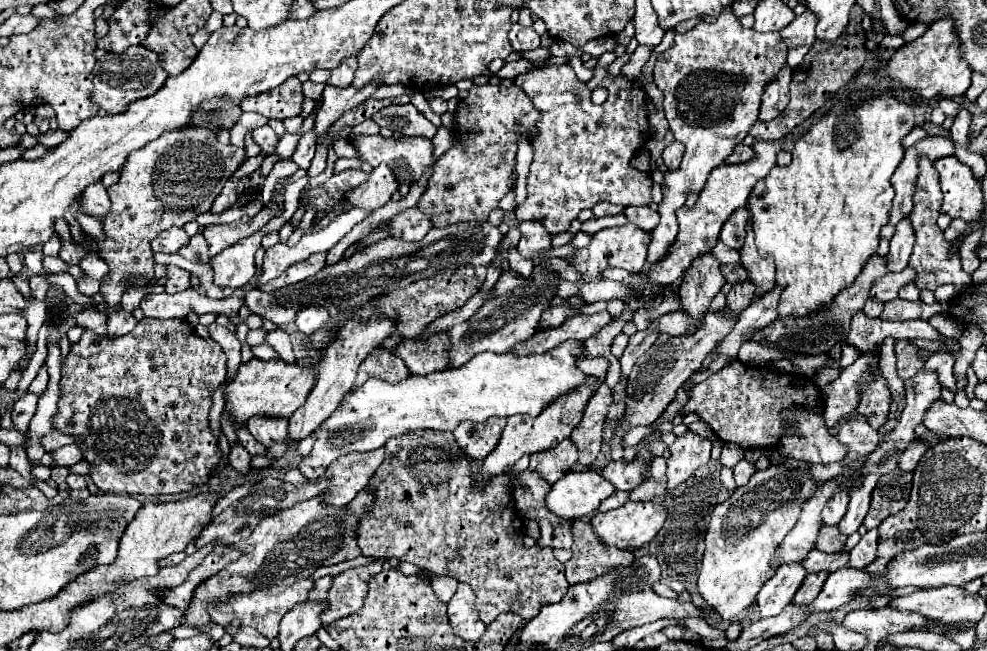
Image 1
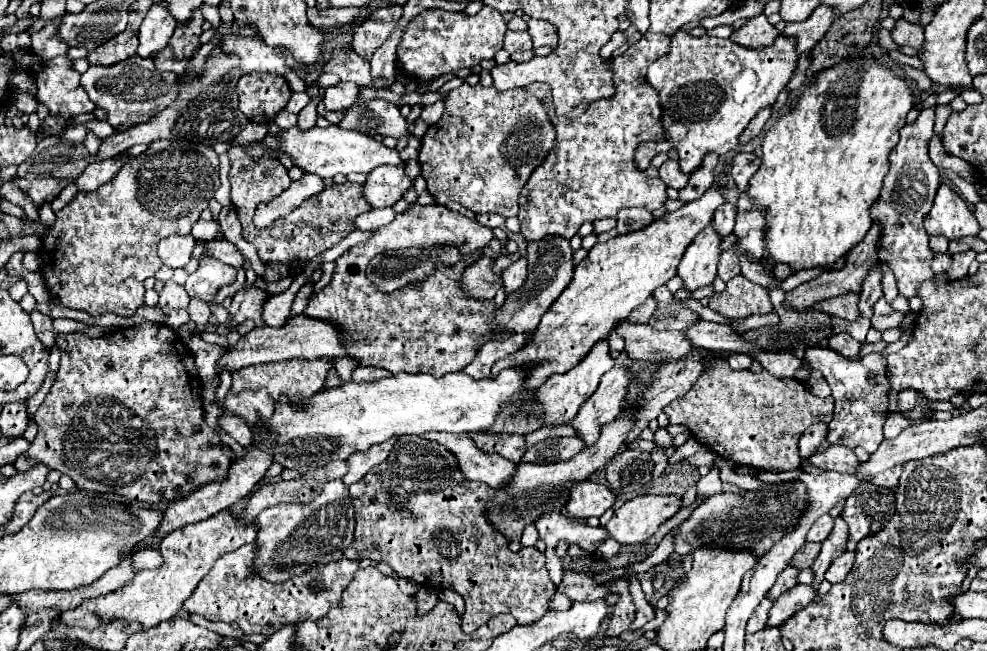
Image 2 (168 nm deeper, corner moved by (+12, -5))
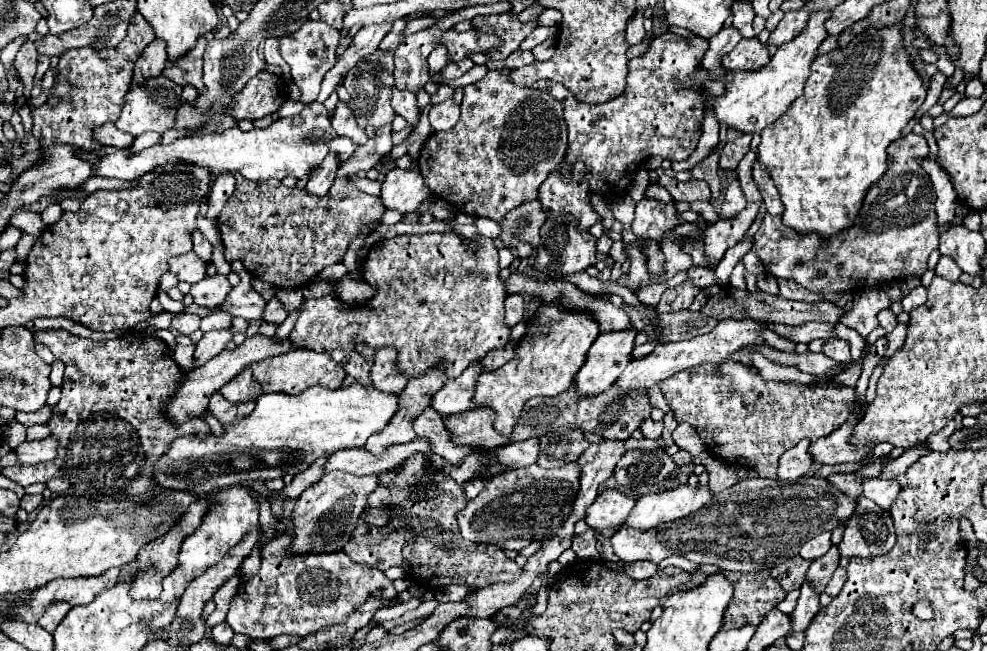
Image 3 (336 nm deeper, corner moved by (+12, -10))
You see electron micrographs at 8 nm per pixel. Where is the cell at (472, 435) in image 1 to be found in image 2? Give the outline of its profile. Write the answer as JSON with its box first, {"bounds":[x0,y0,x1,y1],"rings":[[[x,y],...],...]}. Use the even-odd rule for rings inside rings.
{"bounds":[469,432,525,462],"rings":[[[477,432],[469,434],[469,438],[477,444],[477,448],[485,454],[499,454],[511,462],[519,462],[525,454],[525,438],[519,434],[491,434]]]}

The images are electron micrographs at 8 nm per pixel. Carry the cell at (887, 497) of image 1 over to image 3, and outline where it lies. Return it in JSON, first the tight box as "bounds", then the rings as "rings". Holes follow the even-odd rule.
{"bounds":[839,497,895,559],"rings":[[[859,497],[857,509],[845,525],[843,541],[839,545],[841,557],[873,559],[889,553],[895,545],[893,519],[873,501]]]}

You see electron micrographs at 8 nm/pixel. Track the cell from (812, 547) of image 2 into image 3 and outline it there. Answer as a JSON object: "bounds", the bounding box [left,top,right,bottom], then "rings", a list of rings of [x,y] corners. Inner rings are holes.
{"bounds":[771,555,811,593],"rings":[[[795,555],[789,561],[773,567],[771,577],[779,581],[779,585],[785,589],[785,593],[789,593],[789,591],[795,591],[795,589],[799,589],[803,585],[805,571],[809,569],[809,565],[811,565],[811,561]]]}

